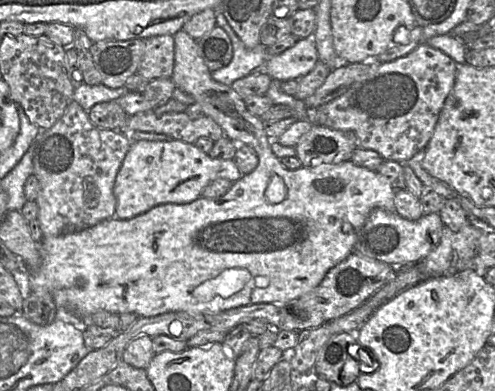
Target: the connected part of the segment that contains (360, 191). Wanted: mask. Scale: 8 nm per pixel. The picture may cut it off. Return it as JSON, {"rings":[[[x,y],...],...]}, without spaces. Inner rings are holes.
{"rings":[[[183,29],[177,31],[173,37],[175,63],[171,79],[175,83],[176,88],[191,95],[195,99],[195,102],[201,106],[204,115],[211,117],[223,129],[225,136],[237,144],[246,144],[253,147],[257,152],[259,163],[252,172],[242,175],[239,180],[233,182],[230,190],[220,198],[199,197],[193,202],[185,204],[160,204],[131,219],[113,217],[76,233],[44,238],[39,244],[42,257],[41,266],[36,272],[29,273],[27,280],[31,291],[34,292],[36,289],[43,289],[50,293],[57,311],[68,311],[69,314],[78,314],[87,321],[90,321],[90,316],[100,310],[117,314],[134,313],[139,317],[153,317],[167,312],[218,313],[258,303],[271,303],[276,306],[284,306],[289,301],[300,298],[317,287],[332,267],[354,252],[358,233],[373,210],[381,208],[390,212],[395,211],[394,196],[396,190],[392,187],[389,180],[378,171],[358,166],[351,160],[342,161],[338,164],[302,166],[296,170],[285,168],[271,149],[272,140],[265,133],[265,123],[260,117],[255,116],[247,109],[244,99],[231,86],[217,82],[212,78],[210,70],[200,56],[197,41]],[[273,176],[283,178],[287,188],[287,196],[279,203],[271,203],[265,194],[269,181]]]}

